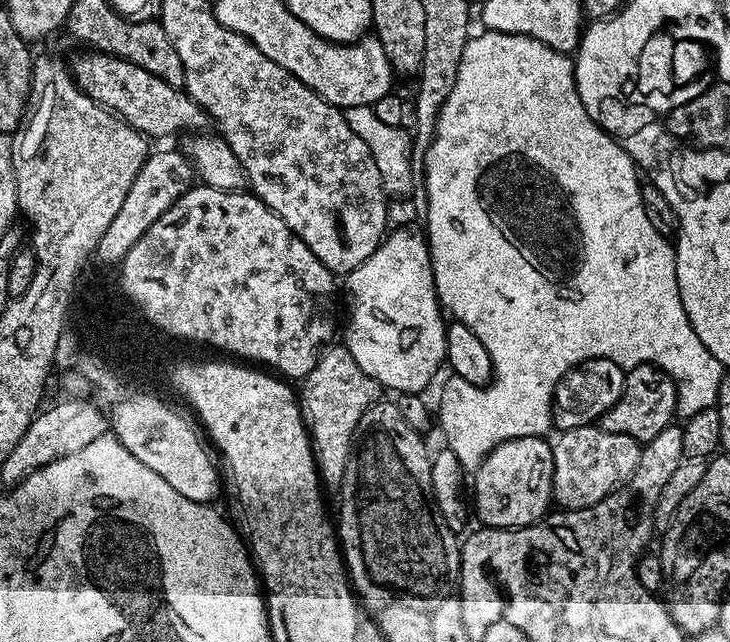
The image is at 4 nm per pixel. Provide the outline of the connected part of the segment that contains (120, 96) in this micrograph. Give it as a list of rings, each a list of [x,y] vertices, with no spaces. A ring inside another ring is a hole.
[[[84,50],[81,53],[81,56],[70,60],[70,71],[78,87],[91,100],[98,102],[103,108],[125,120],[135,132],[141,132],[146,138],[153,138],[152,136],[176,136],[179,132],[196,134],[209,127],[210,121],[207,112],[203,112],[188,97],[187,92],[181,90],[175,83],[158,78],[150,70],[125,60],[123,56],[108,56],[105,52],[95,50]]]

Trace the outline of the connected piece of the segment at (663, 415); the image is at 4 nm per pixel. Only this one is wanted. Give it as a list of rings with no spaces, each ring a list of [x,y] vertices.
[[[639,364],[625,371],[622,394],[618,402],[614,402],[610,410],[606,410],[598,421],[598,426],[603,432],[626,434],[645,445],[650,442],[650,438],[658,438],[658,434],[662,434],[662,430],[673,423],[677,412],[676,387],[672,379],[653,364]]]

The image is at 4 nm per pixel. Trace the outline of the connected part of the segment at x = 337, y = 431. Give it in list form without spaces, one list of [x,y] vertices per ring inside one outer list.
[[[340,342],[324,349],[314,370],[302,377],[301,384],[304,385],[298,388],[300,417],[308,429],[316,471],[325,485],[338,486],[344,481],[354,430],[362,414],[381,399],[381,386],[362,370],[362,366],[358,366],[358,362],[354,362],[354,354],[350,354],[347,346]]]

